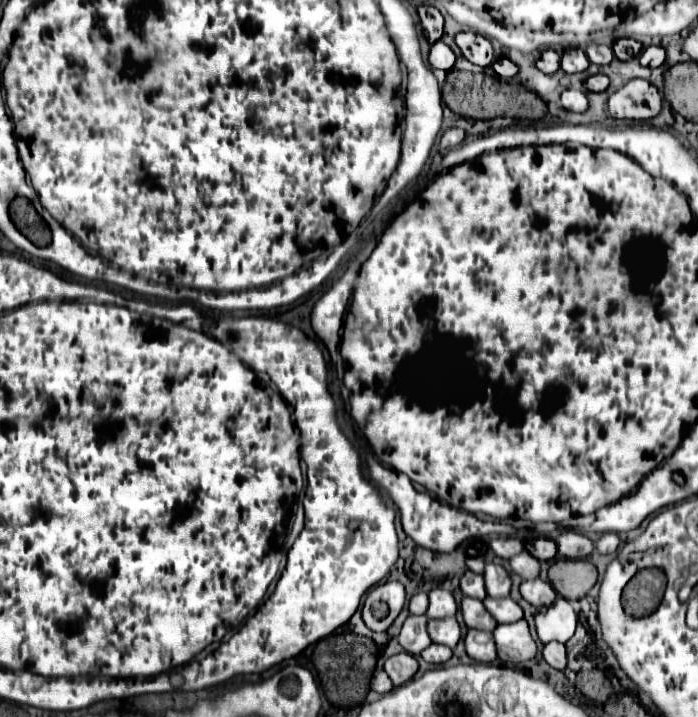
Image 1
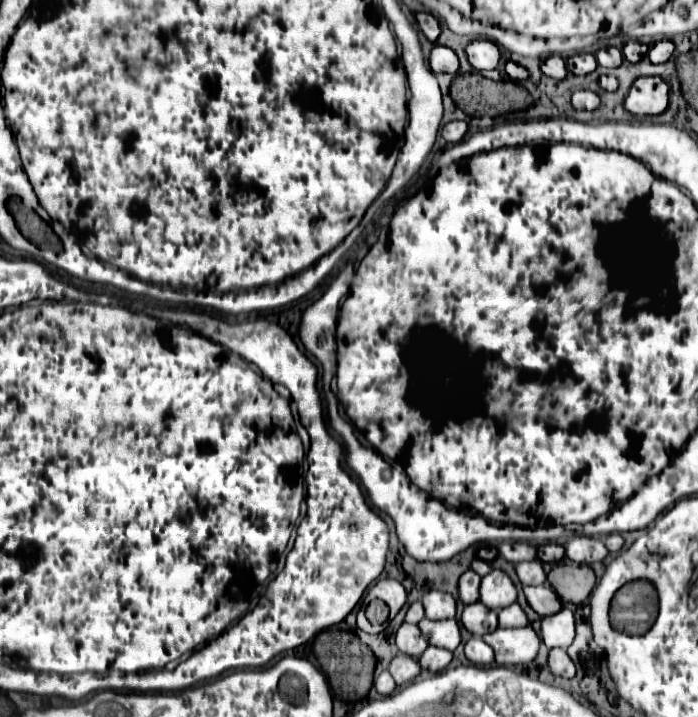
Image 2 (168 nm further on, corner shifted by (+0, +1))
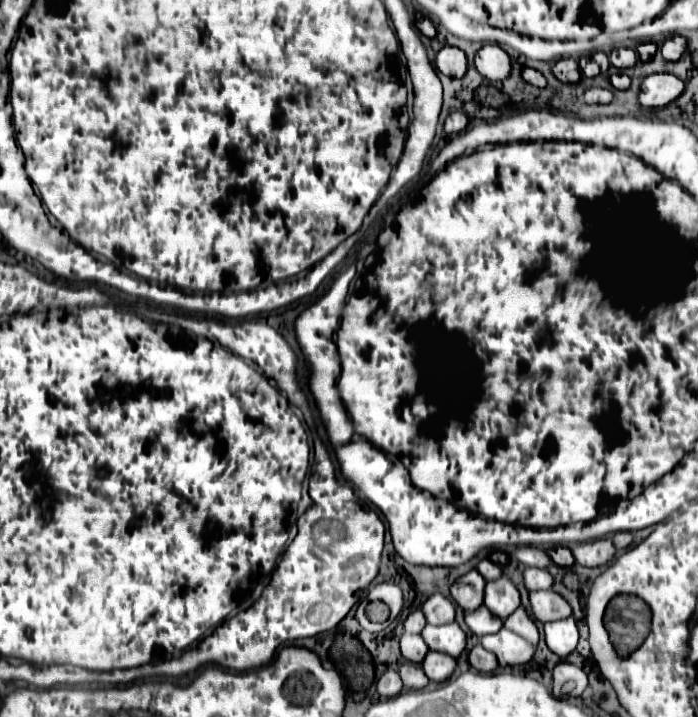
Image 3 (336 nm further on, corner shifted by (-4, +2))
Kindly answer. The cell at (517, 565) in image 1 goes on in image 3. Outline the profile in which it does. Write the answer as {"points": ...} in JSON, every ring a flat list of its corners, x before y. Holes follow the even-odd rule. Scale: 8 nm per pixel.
{"points":[[525,568,525,586,527,590,547,590,553,586,553,576,541,568]]}

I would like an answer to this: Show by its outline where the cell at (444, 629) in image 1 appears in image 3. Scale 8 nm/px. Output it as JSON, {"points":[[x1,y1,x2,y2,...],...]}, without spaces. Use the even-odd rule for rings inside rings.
{"points":[[457,622,441,626,427,624,421,636,427,642,429,650,441,650,453,658,457,658,465,650,465,632,459,628]]}

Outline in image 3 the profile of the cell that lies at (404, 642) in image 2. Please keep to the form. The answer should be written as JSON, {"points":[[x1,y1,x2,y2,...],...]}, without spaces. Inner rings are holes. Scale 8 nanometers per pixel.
{"points":[[403,634,401,636,401,654,409,660,409,662,423,662,423,658,427,656,429,648,425,644,425,640,421,638,421,634]]}

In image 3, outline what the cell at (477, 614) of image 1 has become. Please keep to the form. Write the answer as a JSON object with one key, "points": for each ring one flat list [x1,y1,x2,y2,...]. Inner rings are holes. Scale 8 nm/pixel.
{"points":[[479,606,477,610,465,612,465,622,471,628,471,632,477,636,499,632,503,628,503,620,497,618,495,614,491,614,485,606]]}

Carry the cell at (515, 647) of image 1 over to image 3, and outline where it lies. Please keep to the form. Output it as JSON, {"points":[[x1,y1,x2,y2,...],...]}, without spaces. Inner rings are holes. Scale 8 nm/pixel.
{"points":[[499,630,495,634,487,634,481,638,481,644,485,650,493,652,499,660,499,666,517,666,531,662,535,654,535,646,529,646,525,638,519,634,513,634,511,630]]}

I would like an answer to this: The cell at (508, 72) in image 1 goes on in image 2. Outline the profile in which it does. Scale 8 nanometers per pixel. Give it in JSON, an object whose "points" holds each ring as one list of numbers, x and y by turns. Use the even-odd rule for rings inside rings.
{"points":[[509,61,509,63,505,65,505,71,507,71,507,75,509,75,513,81,525,81,525,79,529,77,529,71,527,71,525,67,513,63,513,61]]}

